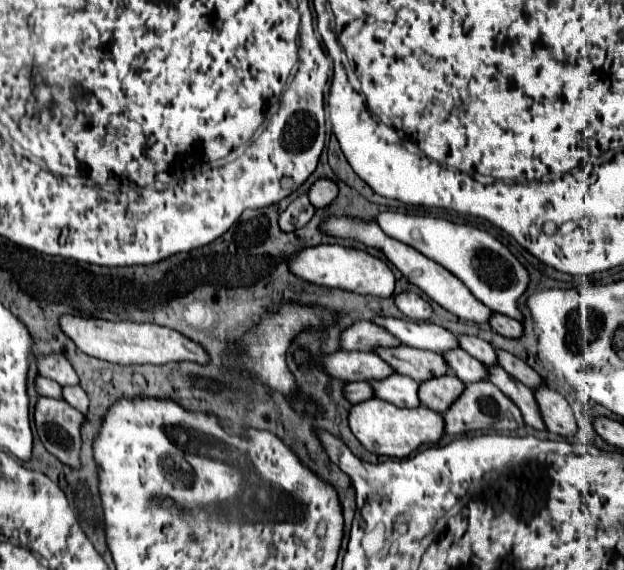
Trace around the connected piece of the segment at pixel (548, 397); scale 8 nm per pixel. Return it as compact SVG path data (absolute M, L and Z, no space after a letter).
M542 385L534 389L534 399L540 407L542 421L548 431L558 433L562 437L570 437L578 429L578 421L568 405L568 401L552 387Z

